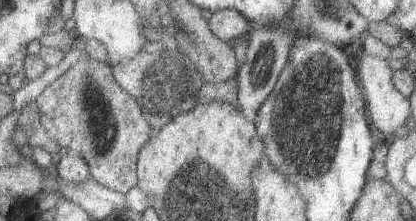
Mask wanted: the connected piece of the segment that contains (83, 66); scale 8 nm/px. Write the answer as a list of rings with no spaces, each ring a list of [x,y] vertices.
[[[84,53],[65,74],[47,84],[47,89],[37,101],[49,136],[57,144],[78,151],[78,155],[88,161],[93,178],[122,194],[130,193],[139,186],[139,160],[144,147],[151,143],[155,130],[138,99],[116,80],[115,69],[110,63],[95,61]]]

